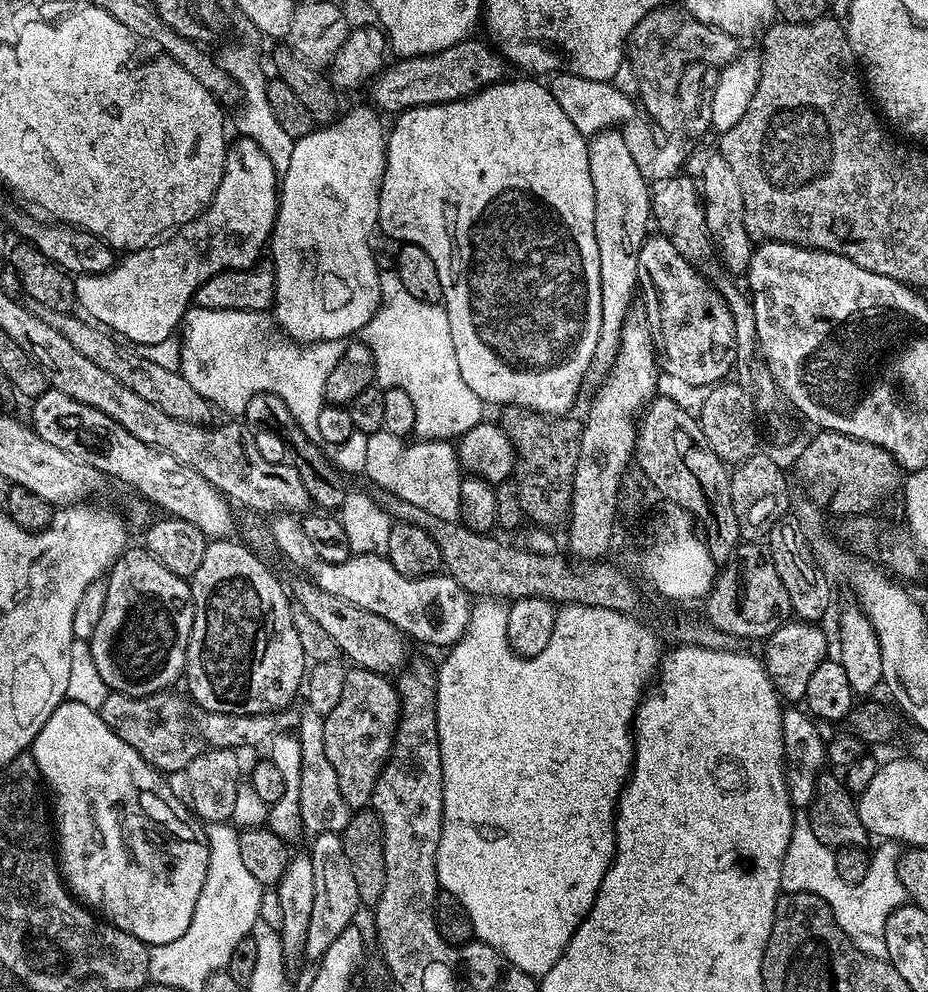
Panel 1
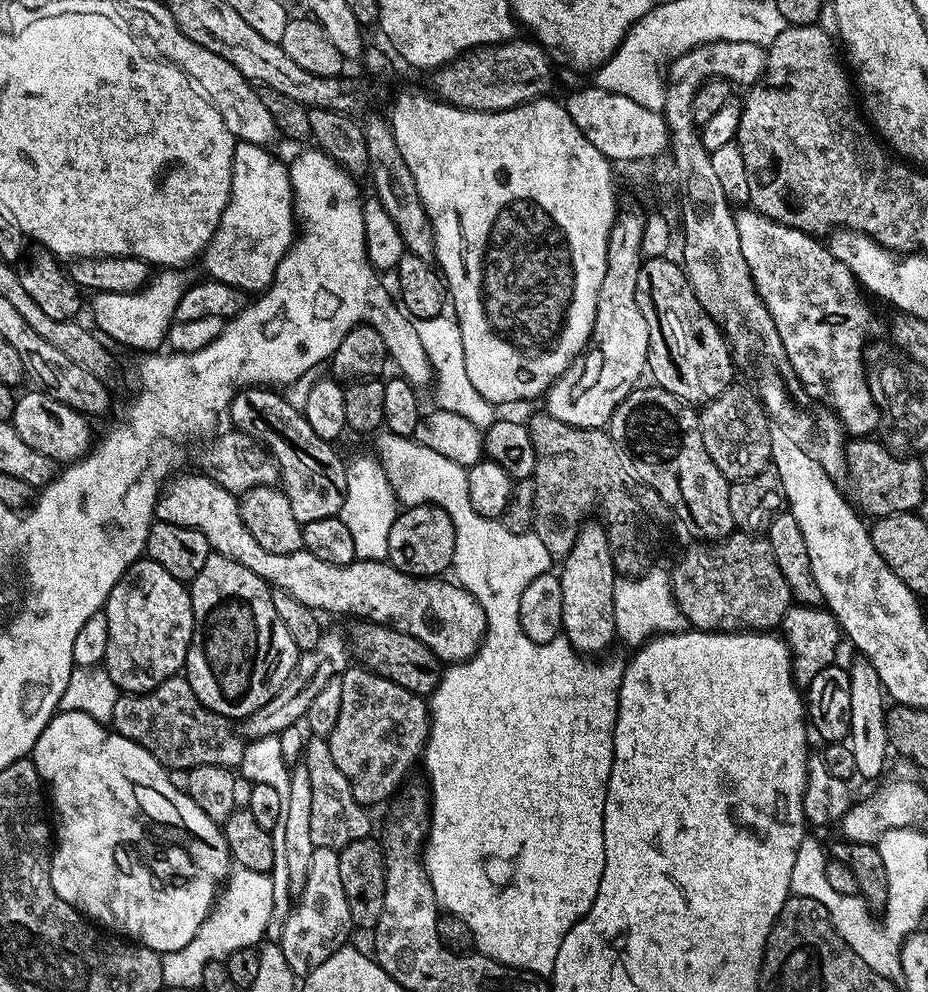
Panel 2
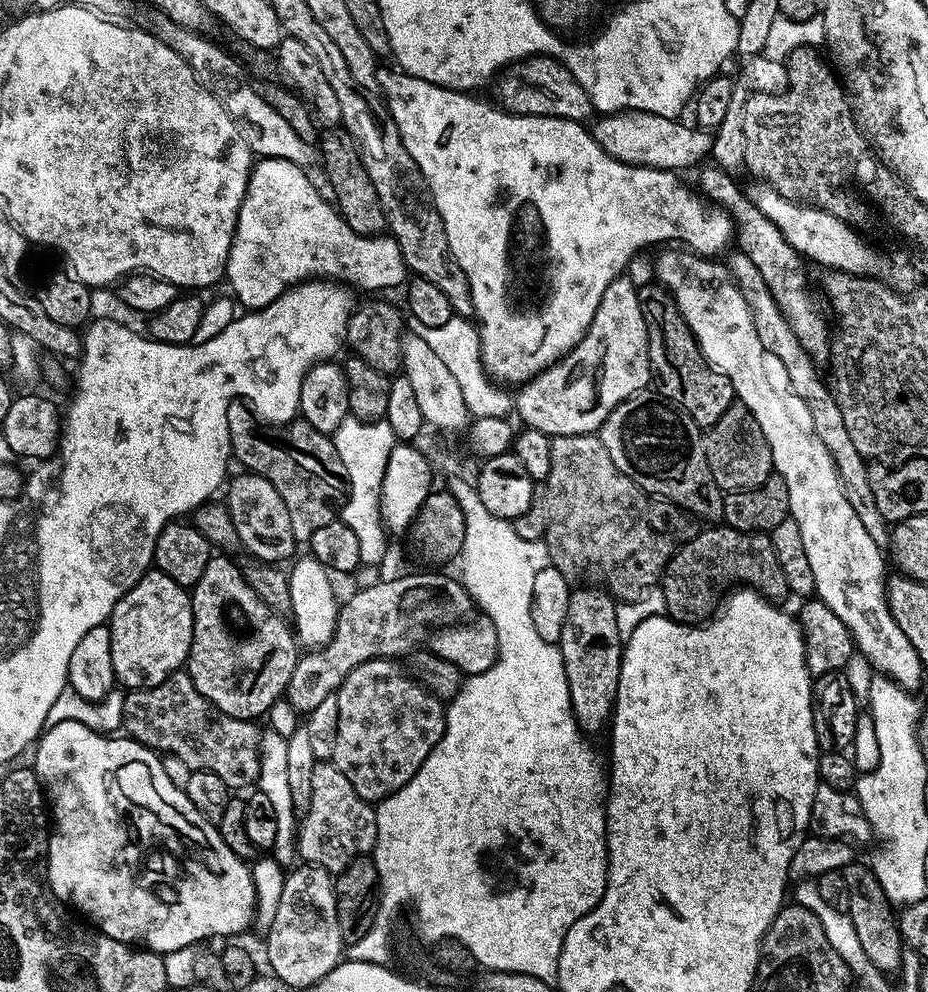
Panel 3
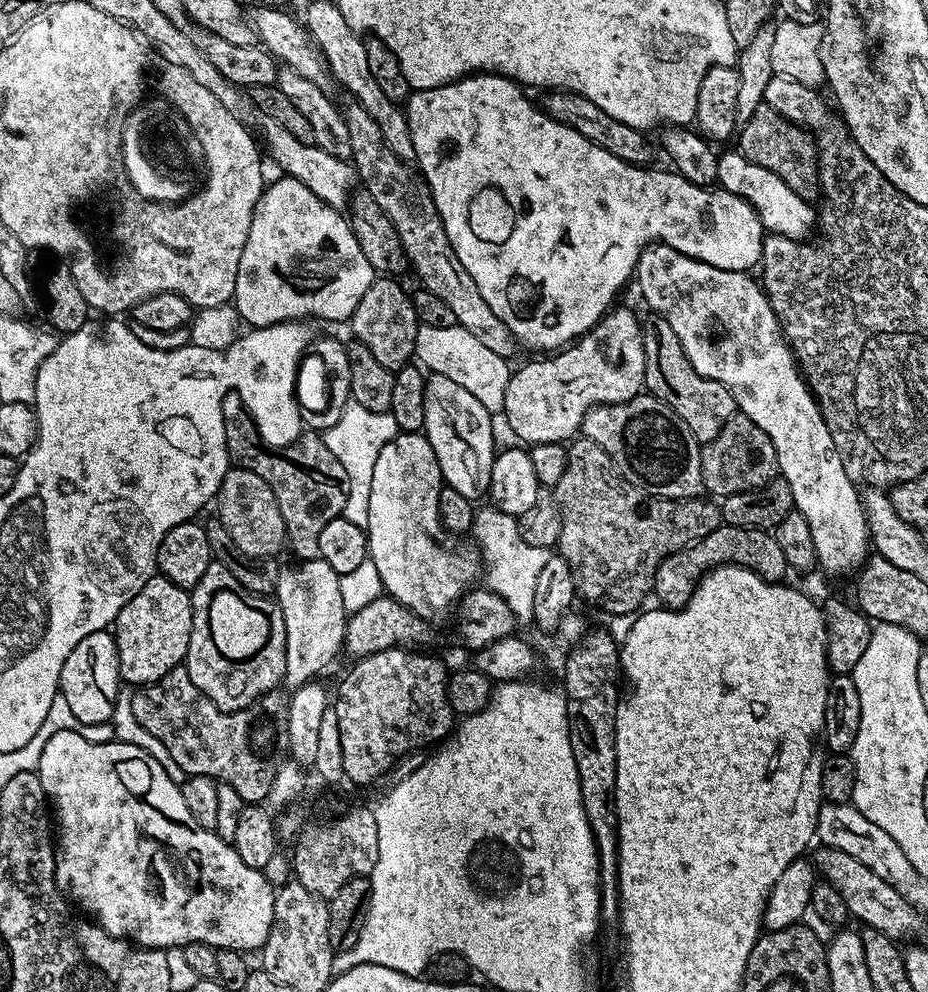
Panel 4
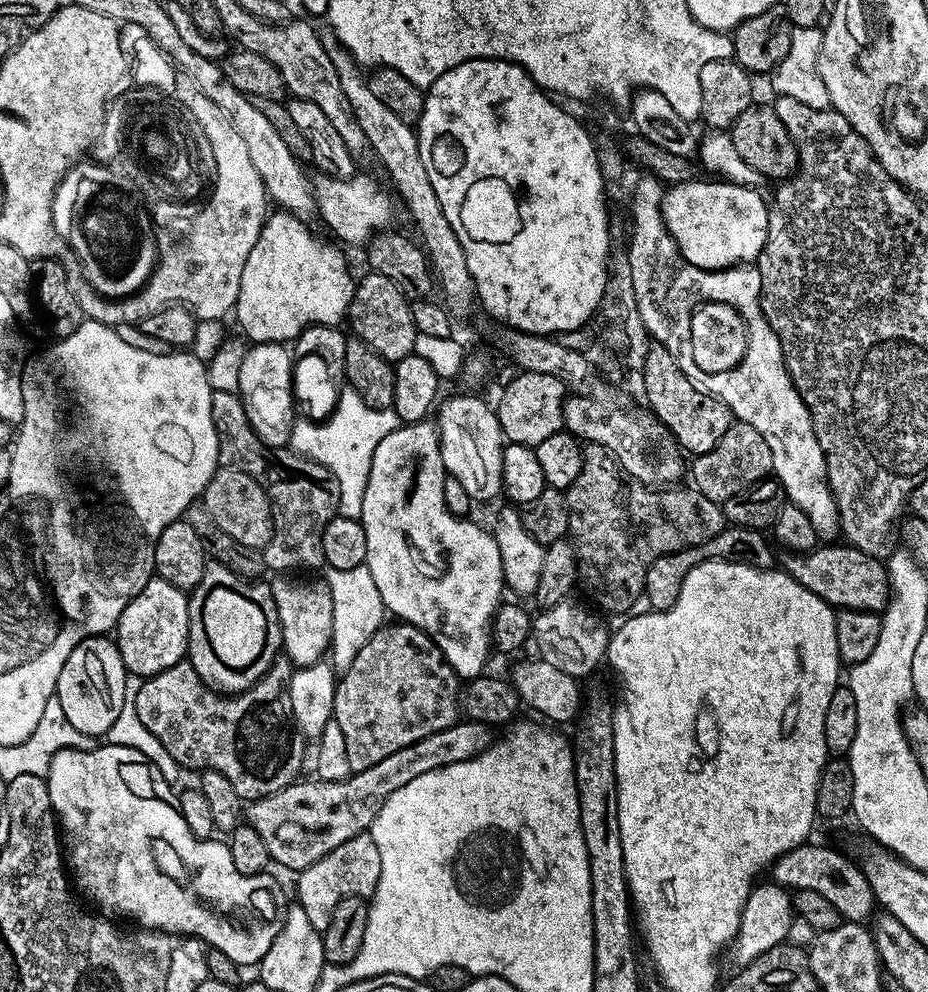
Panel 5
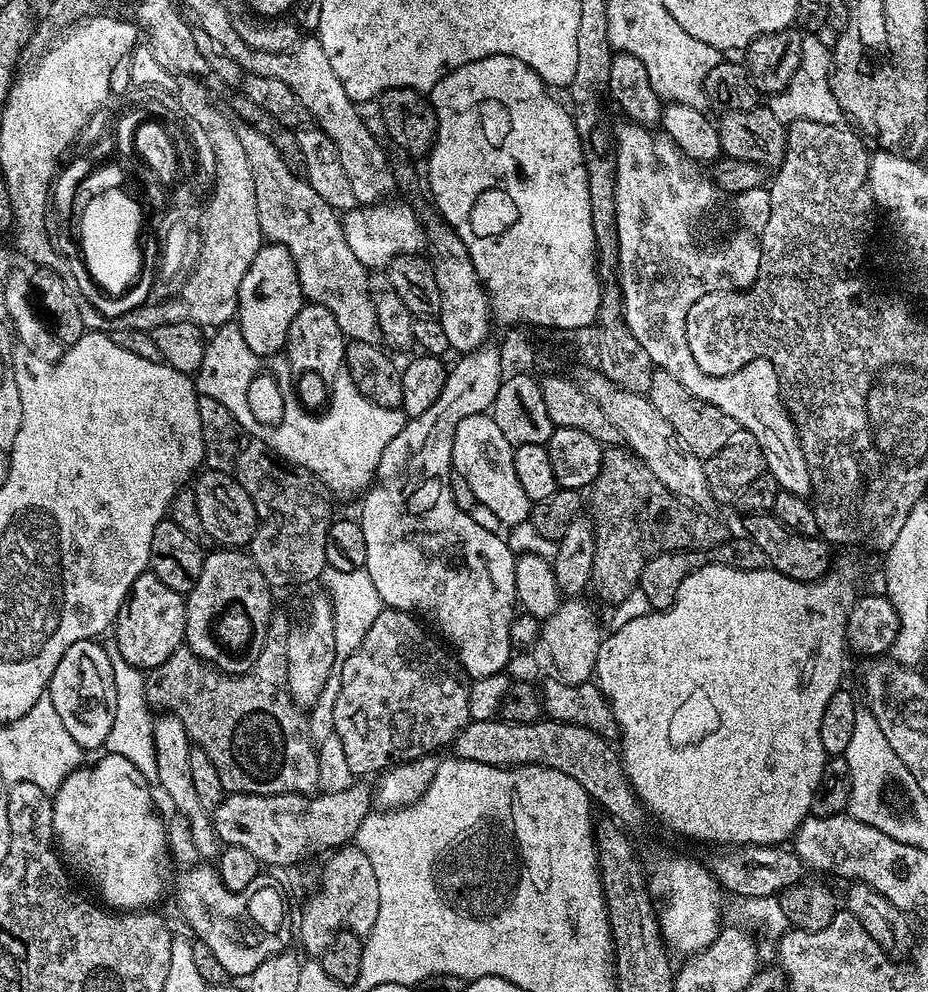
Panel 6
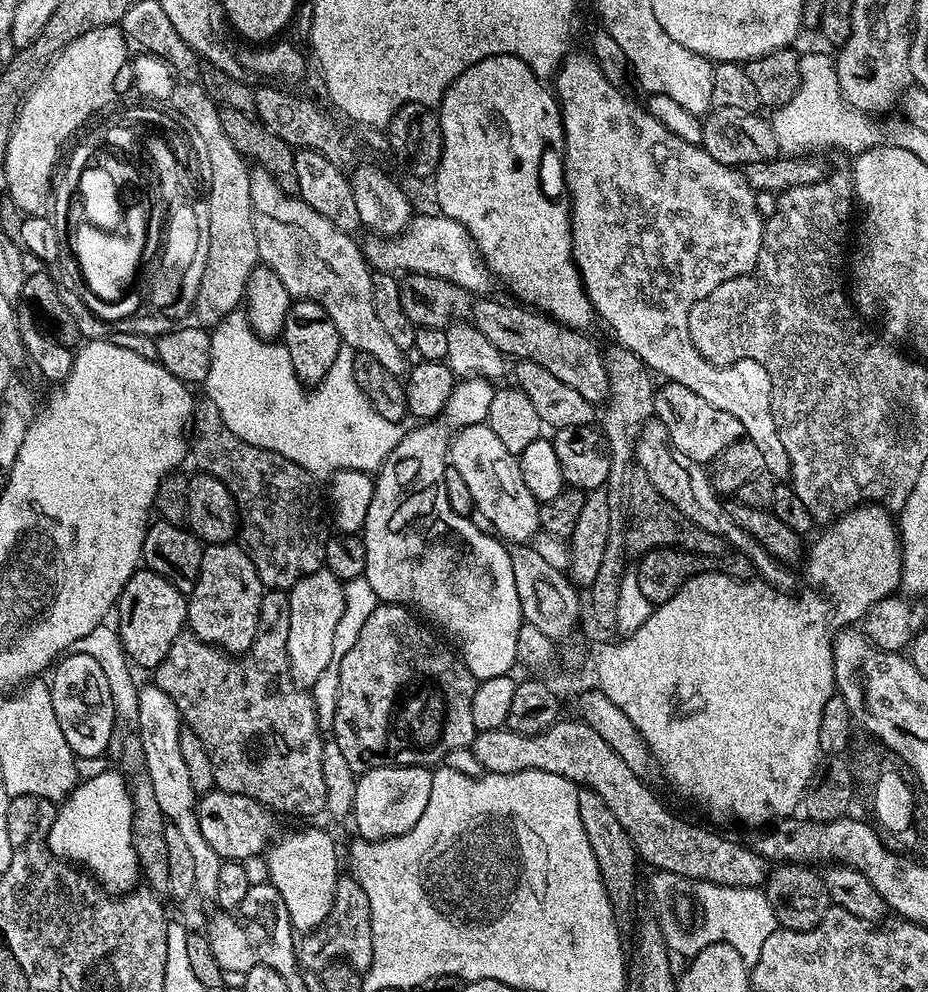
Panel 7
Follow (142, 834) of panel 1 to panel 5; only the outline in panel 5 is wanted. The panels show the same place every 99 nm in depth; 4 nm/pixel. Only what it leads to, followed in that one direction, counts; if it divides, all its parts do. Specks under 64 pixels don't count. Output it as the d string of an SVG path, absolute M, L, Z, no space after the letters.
M104 742L90 750L58 750L46 779L71 879L77 889L80 887L101 908L97 908L101 913L137 920L144 930L159 930L177 937L201 936L208 948L222 950L236 965L259 965L266 950L270 950L270 942L278 938L277 896L272 896L272 883L277 877L238 874L223 839L199 840L186 826L179 807L168 801L174 788L164 780L157 766L144 759L138 750Z

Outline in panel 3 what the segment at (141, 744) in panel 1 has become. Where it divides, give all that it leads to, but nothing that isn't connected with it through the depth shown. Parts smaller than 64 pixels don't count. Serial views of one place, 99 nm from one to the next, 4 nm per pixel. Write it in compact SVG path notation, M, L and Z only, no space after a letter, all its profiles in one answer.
M187 671L171 672L165 680L153 688L138 688L129 691L124 698L123 731L133 740L146 745L157 754L177 756L194 772L218 774L230 790L255 785L259 778L260 735L259 723L239 720L218 710L194 686Z

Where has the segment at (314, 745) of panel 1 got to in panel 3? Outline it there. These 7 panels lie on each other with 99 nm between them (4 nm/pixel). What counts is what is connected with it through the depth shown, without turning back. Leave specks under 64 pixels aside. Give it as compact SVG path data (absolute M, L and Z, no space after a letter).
M317 762L311 775L310 808L298 824L296 847L305 864L317 864L339 874L355 860L367 857L376 845L376 809L350 786L350 778L331 762Z

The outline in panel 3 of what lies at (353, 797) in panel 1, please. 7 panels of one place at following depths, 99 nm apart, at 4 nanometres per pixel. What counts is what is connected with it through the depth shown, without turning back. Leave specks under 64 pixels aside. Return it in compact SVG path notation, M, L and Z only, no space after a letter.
M392 658L362 662L335 694L338 728L330 760L369 802L384 800L406 786L444 733L445 705L396 664Z

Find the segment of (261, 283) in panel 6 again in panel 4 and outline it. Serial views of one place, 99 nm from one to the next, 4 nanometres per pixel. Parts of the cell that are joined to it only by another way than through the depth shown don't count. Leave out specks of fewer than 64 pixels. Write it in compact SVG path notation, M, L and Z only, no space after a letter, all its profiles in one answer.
M281 175L279 179L273 184L271 181L258 198L250 234L246 234L246 246L242 246L234 297L241 321L252 328L287 320L304 322L307 316L351 321L362 294L370 290L378 274L365 256L354 254L351 231L344 230L340 236L340 228L332 220L320 228L316 216L322 209L316 204L318 194L310 186L302 186L293 176Z

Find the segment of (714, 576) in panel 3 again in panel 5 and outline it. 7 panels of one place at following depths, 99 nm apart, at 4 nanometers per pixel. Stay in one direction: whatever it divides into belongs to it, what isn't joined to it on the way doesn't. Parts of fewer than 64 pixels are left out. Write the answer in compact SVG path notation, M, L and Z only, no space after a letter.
M725 527L724 531L718 533L714 539L707 540L705 544L700 544L697 548L687 548L681 552L658 558L658 562L654 562L650 570L646 570L644 594L649 596L653 610L664 613L670 610L670 606L674 606L674 602L678 602L682 582L686 574L694 570L694 566L698 566L704 560L735 560L736 563L745 564L751 568L768 570L773 567L772 548L774 549L773 541L763 531L754 528Z

